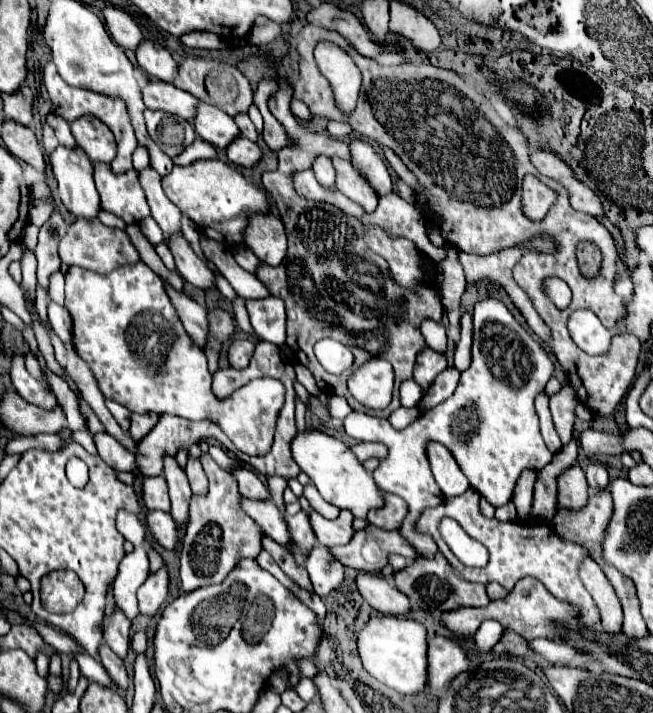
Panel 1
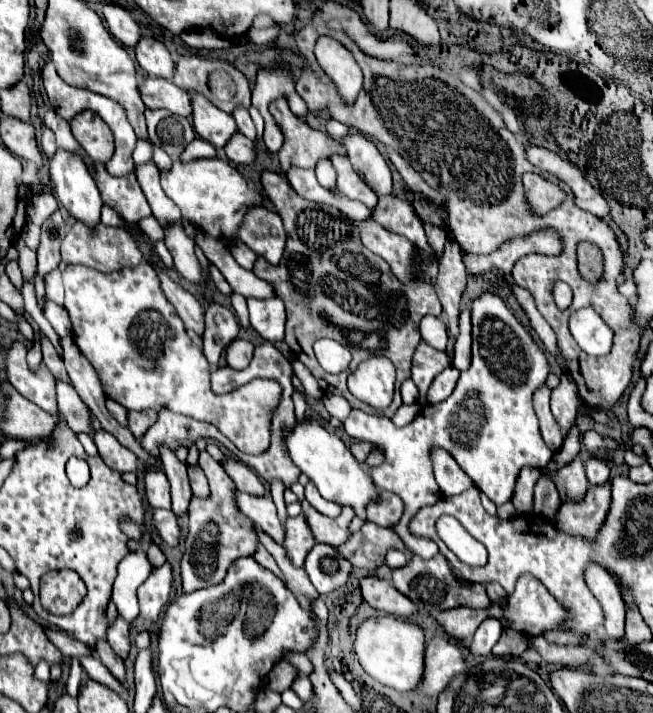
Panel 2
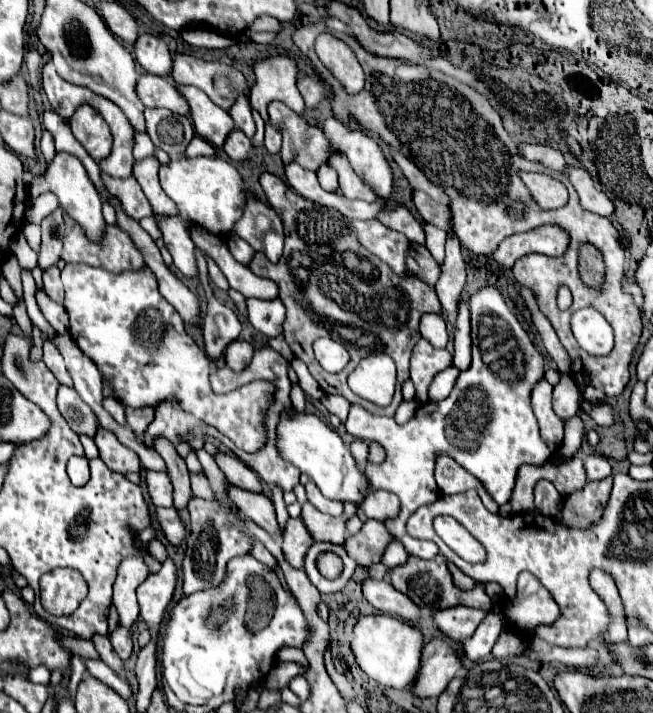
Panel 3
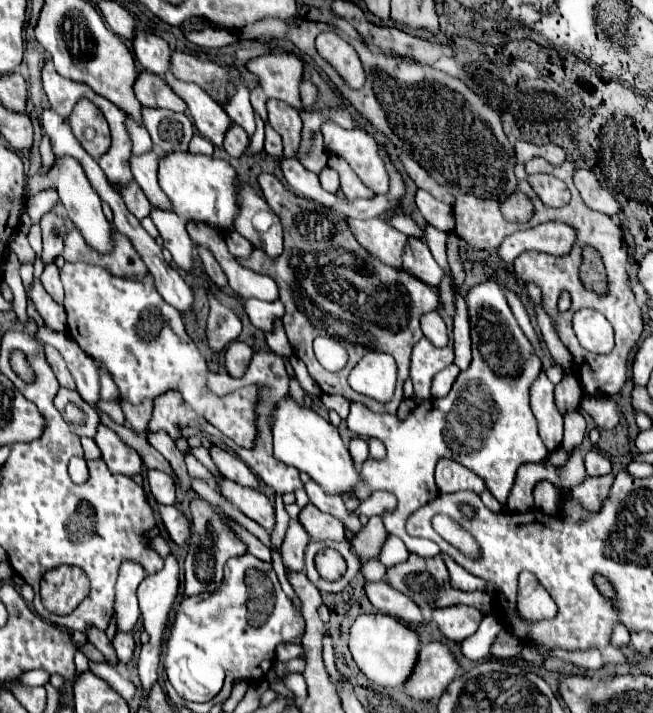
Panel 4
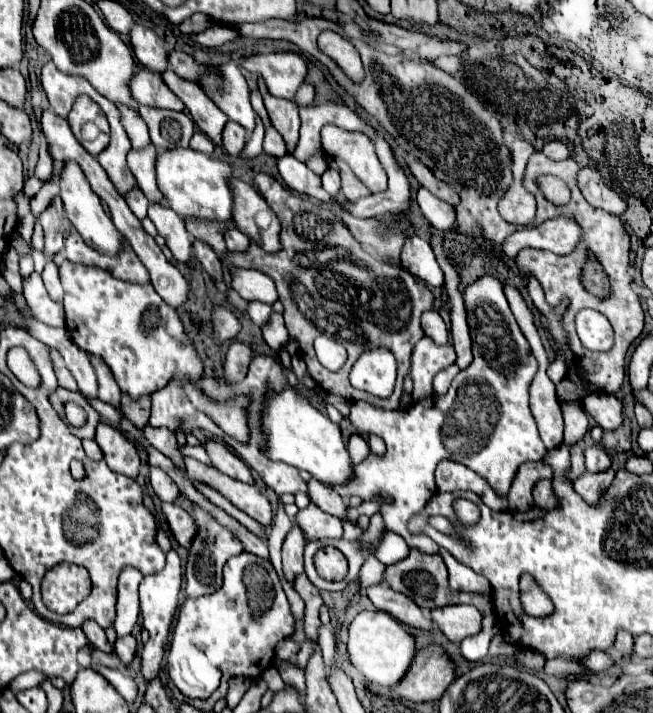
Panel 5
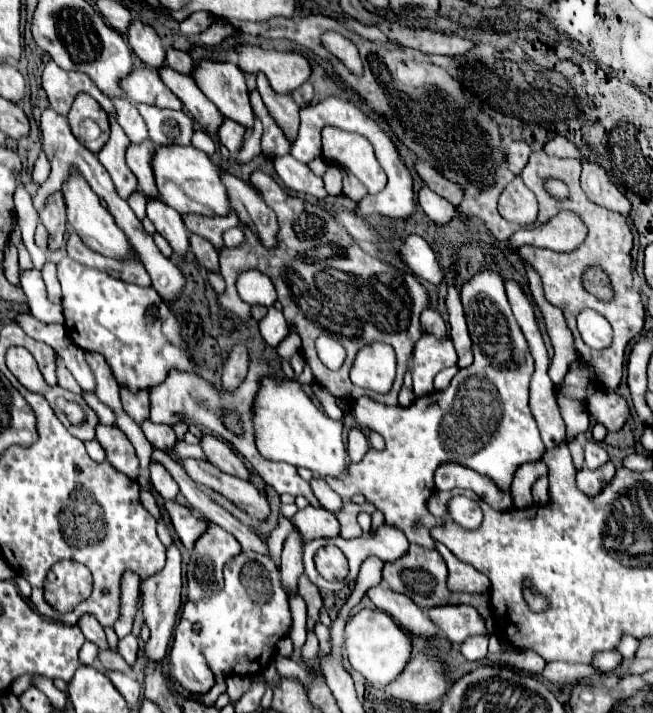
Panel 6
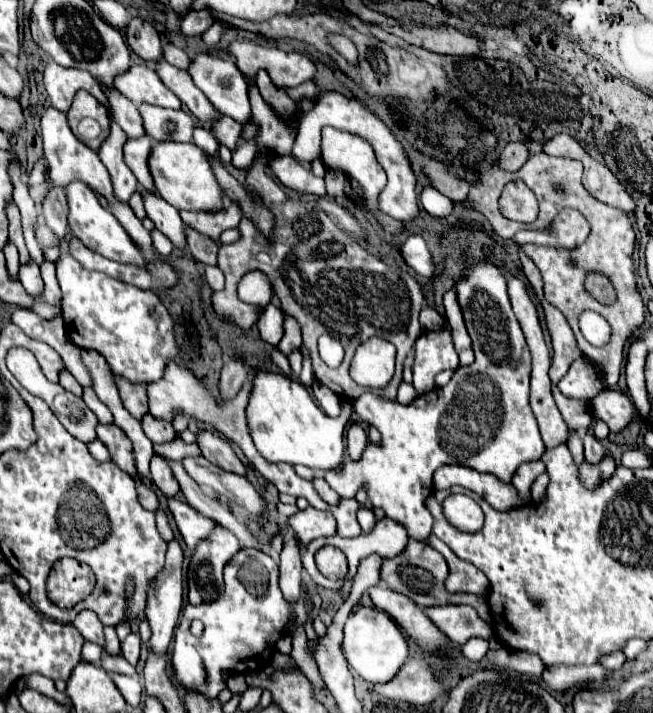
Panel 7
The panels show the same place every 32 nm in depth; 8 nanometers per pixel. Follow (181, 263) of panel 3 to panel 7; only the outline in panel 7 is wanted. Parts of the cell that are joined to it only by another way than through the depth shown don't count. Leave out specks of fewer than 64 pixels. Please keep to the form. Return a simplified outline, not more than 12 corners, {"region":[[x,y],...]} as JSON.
{"region":[[140,188],[146,214],[174,244],[186,248],[178,210],[154,192]]}

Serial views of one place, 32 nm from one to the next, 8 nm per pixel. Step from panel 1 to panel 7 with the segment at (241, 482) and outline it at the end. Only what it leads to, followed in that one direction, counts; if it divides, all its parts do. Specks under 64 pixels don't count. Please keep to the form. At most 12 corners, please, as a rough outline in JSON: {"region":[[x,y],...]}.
{"region":[[200,432],[202,456],[222,470],[246,476],[228,440]]}

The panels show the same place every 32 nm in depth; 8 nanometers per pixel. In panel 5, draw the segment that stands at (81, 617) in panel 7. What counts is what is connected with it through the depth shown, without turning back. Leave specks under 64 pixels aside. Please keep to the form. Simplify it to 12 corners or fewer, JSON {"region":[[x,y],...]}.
{"region":[[84,622],[84,634],[102,652],[114,652],[104,630],[92,622]]}

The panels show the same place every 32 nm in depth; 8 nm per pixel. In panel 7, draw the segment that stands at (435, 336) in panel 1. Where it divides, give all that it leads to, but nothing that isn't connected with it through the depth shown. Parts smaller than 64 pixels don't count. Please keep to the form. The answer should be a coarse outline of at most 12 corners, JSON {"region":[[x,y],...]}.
{"region":[[432,308],[420,312],[424,330],[444,330],[444,318]]}

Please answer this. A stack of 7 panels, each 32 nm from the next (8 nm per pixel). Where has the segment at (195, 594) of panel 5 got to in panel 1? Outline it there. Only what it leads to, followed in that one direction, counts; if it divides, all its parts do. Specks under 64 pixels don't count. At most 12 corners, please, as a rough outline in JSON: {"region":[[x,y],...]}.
{"region":[[200,460],[180,552],[184,592],[220,584],[264,538],[236,478]]}

